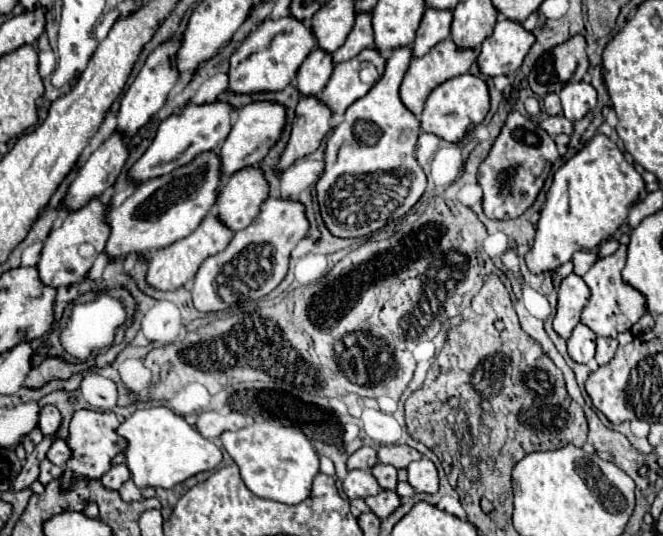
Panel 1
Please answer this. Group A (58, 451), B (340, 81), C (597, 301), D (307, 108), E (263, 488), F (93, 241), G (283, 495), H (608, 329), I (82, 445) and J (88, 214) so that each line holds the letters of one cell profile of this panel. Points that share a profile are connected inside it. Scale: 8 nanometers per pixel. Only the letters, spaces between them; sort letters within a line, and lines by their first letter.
A
B
C H
D
E G
F J
I

